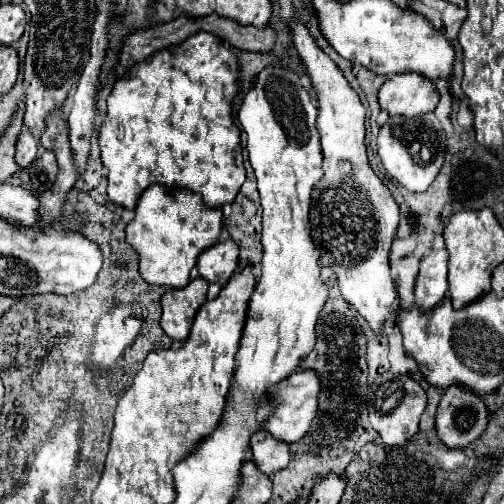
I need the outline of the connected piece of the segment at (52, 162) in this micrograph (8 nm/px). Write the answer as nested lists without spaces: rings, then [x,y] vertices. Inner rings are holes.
[[[44,152],[40,158],[36,158],[34,164],[30,164],[30,180],[32,180],[32,192],[42,194],[44,190],[48,190],[58,174],[58,166],[56,166],[56,158],[52,152]]]

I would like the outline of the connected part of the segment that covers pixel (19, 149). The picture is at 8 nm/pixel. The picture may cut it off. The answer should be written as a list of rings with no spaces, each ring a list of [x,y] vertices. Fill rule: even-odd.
[[[24,130],[16,146],[16,162],[20,164],[20,168],[26,168],[38,156],[38,152],[40,152],[40,140],[32,138],[30,130]]]

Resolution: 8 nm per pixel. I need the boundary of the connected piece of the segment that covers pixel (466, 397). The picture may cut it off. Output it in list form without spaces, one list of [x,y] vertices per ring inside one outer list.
[[[450,386],[436,414],[438,438],[448,448],[462,448],[474,442],[488,424],[488,408],[482,398],[472,394],[472,390]]]

